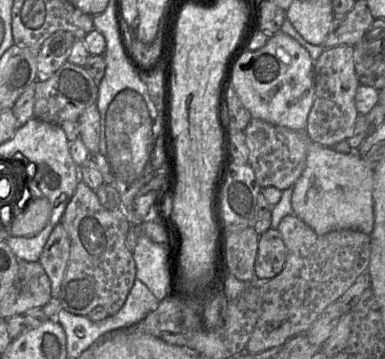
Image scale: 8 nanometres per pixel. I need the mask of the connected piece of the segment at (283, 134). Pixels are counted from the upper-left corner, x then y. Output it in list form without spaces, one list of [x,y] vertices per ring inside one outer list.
[[[251,118],[244,134],[249,151],[248,164],[255,173],[258,185],[261,188],[275,187],[280,191],[293,187],[304,170],[312,144],[306,131],[295,131]]]

